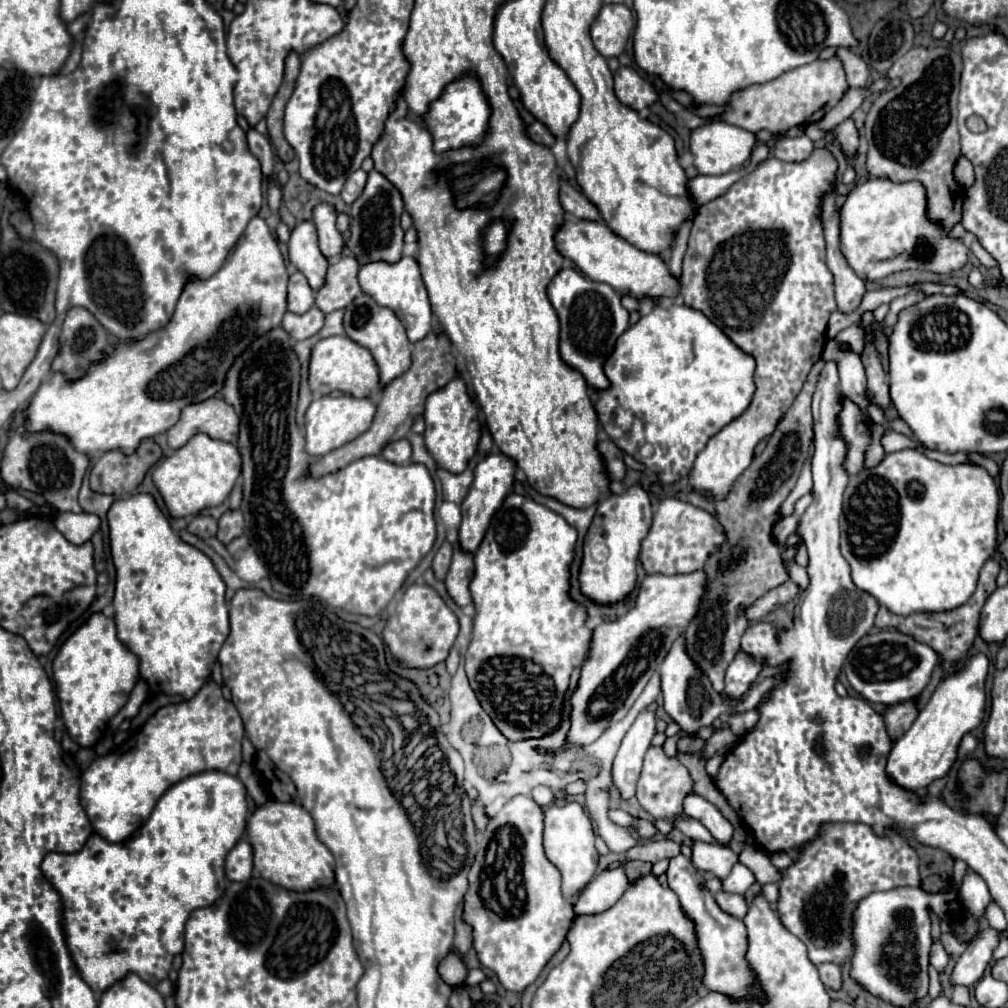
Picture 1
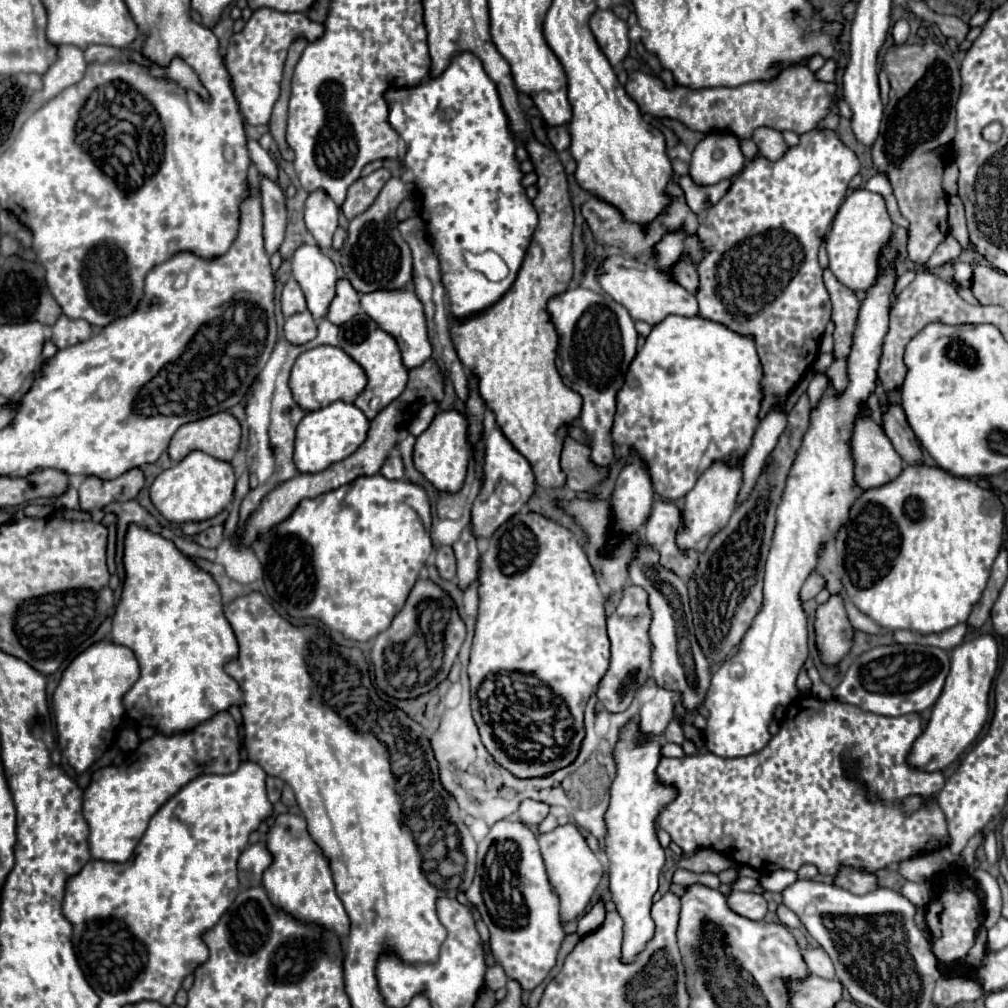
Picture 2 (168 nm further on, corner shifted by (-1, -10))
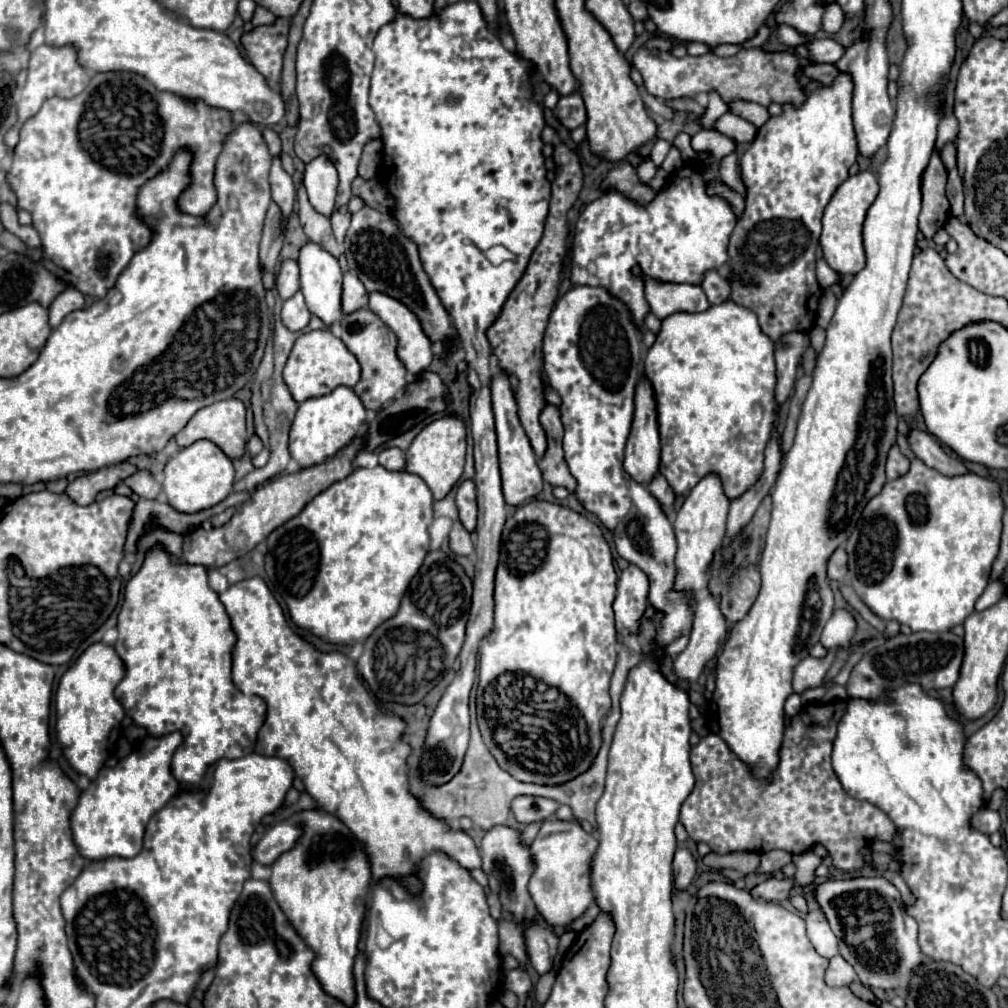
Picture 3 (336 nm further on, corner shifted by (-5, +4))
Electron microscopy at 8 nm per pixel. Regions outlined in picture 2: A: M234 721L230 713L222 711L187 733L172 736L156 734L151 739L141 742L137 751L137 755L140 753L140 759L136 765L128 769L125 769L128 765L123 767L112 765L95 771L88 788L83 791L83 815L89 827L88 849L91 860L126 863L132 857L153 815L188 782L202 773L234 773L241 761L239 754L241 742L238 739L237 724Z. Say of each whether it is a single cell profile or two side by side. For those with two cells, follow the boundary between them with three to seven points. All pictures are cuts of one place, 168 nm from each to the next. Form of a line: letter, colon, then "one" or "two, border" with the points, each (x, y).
A: one

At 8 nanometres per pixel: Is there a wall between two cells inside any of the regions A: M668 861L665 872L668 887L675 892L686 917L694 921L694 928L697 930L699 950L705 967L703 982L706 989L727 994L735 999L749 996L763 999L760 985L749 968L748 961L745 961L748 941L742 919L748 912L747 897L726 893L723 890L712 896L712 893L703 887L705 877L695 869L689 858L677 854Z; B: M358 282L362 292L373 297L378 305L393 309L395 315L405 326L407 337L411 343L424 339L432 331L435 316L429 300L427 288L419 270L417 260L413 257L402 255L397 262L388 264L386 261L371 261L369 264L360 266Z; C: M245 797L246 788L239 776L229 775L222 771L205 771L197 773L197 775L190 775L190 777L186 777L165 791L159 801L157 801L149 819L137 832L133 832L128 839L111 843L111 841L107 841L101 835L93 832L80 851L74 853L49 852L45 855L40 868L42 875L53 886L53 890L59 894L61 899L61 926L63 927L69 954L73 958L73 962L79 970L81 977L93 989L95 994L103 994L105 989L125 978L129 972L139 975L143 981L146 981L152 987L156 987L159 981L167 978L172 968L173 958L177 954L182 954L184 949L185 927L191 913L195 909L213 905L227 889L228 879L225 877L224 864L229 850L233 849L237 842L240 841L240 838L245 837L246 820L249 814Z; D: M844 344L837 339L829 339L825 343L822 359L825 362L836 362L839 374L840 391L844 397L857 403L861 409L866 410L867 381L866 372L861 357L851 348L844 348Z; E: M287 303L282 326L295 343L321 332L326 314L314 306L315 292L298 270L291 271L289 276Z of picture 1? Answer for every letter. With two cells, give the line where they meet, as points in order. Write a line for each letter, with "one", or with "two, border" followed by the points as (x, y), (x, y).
A: two, border (714, 896), (714, 901), (724, 912), (741, 920)
B: one
C: one
D: one
E: two, border (314, 306), (311, 306), (304, 313), (287, 310)

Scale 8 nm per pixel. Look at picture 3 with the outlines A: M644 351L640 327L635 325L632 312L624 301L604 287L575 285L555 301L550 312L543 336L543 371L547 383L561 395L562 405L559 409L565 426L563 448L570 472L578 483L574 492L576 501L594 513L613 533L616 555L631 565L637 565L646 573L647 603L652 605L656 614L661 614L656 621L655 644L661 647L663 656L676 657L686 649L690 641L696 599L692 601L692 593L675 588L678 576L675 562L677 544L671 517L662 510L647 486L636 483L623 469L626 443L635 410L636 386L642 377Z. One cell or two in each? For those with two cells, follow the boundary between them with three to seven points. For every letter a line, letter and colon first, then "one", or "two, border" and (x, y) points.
A: one

